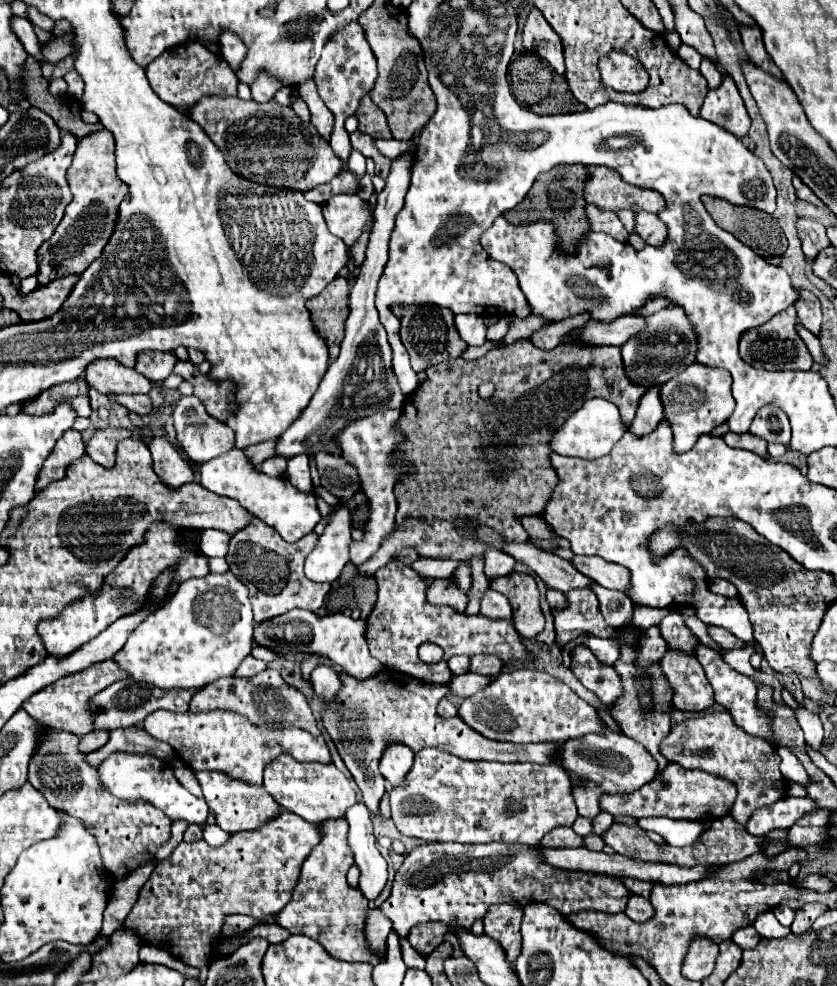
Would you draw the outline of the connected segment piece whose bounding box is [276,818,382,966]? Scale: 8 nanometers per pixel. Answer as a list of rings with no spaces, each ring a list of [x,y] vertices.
[[[334,818],[320,822],[318,828],[322,828],[322,840],[304,860],[292,900],[286,908],[282,908],[282,912],[278,912],[276,924],[292,934],[314,938],[330,956],[338,960],[369,962],[376,966],[382,959],[364,942],[364,916],[368,900],[362,896],[360,888],[352,888],[346,880],[346,874],[354,864],[354,856],[346,842],[348,824],[344,818]]]

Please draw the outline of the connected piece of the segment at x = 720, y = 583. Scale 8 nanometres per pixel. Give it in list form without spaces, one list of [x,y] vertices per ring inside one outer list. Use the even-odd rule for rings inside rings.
[[[714,578],[710,582],[710,590],[716,594],[724,594],[724,596],[738,596],[738,590],[734,588],[734,584],[730,584],[730,580],[722,580],[722,578]]]

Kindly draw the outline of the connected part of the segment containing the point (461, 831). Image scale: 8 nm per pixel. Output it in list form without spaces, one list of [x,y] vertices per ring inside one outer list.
[[[422,748],[416,752],[414,764],[406,780],[390,792],[392,822],[404,836],[422,838],[426,842],[460,842],[460,844],[528,844],[540,846],[540,840],[558,826],[572,826],[578,818],[572,784],[568,774],[556,766],[542,764],[502,764],[502,762],[468,762],[438,748]]]

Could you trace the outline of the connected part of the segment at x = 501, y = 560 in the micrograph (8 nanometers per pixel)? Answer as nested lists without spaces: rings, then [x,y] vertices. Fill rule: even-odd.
[[[490,550],[486,554],[486,568],[484,574],[488,580],[510,574],[514,570],[514,566],[518,564],[518,560],[514,560],[514,556],[510,558],[510,554],[502,552],[502,550]]]

